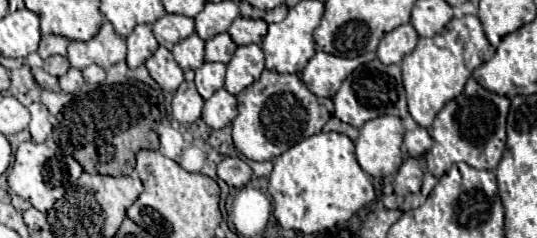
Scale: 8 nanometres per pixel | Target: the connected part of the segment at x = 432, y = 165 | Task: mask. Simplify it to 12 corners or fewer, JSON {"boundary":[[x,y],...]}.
{"boundary":[[475,79],[429,127],[435,177],[453,163],[493,171],[509,99]]}

